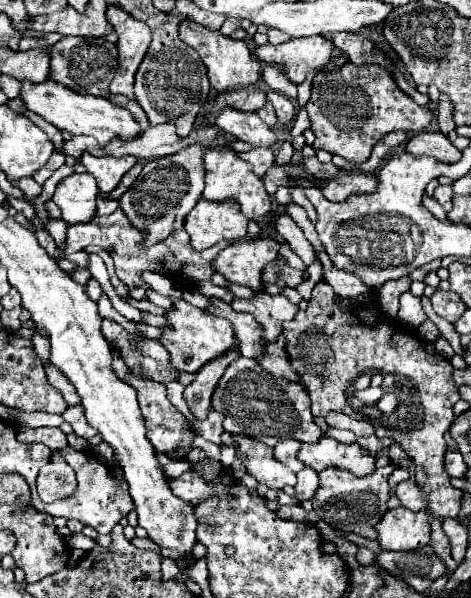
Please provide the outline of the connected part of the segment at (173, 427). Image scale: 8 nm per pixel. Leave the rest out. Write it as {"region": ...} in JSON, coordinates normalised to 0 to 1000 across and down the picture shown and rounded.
{"region":[[[240,585],[240,619],[248,622],[248,629],[278,642],[287,652],[291,652],[291,662],[295,662],[295,679],[299,679],[299,689],[304,689],[304,699],[308,699],[308,716],[312,716],[312,732],[316,739],[325,742],[325,749],[333,756],[363,756],[363,753],[376,753],[376,749],[401,749],[414,726],[406,719],[406,712],[397,709],[393,696],[355,669],[355,659],[350,659],[350,645],[329,639],[329,635],[312,635],[312,632],[295,632],[287,629],[274,612],[265,609],[265,602],[257,599],[257,592],[248,585]]]}

